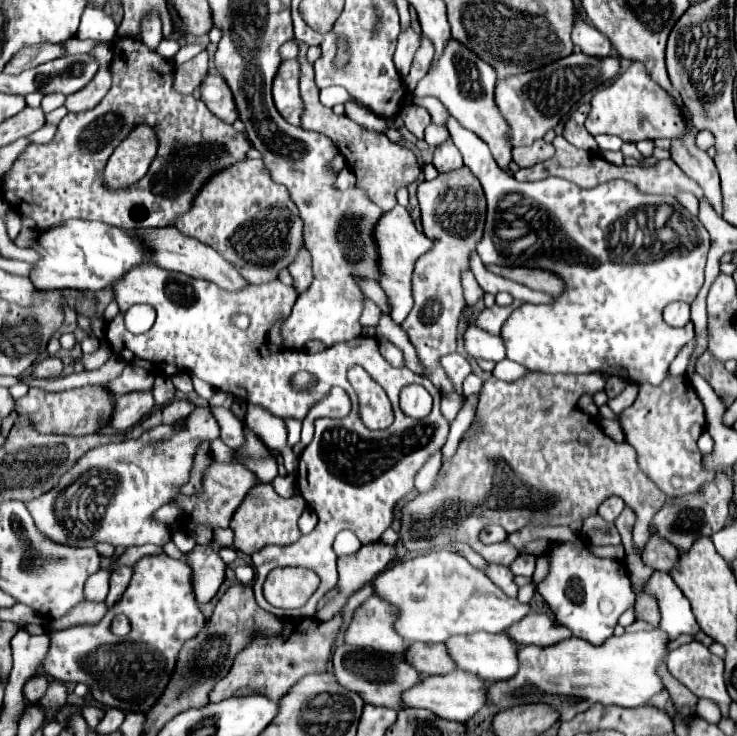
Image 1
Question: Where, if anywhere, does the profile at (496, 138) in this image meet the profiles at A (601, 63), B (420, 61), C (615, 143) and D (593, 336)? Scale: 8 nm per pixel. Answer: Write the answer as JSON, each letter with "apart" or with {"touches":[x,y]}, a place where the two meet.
{"A":{"touches":[502,115]},"B":{"touches":[421,79]},"C":"apart","D":{"touches":[481,140]}}

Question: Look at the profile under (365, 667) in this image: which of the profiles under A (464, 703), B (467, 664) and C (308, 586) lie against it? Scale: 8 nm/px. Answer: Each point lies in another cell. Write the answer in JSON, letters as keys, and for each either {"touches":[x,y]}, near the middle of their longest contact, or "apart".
{"A":{"touches":[406,690]},"B":"apart","C":"apart"}

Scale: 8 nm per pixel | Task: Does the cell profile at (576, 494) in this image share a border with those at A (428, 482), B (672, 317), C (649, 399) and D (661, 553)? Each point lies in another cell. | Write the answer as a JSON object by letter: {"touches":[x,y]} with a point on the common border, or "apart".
{"A":{"touches":[435,481]},"B":"apart","C":{"touches":[643,471]},"D":{"touches":[644,542]}}

